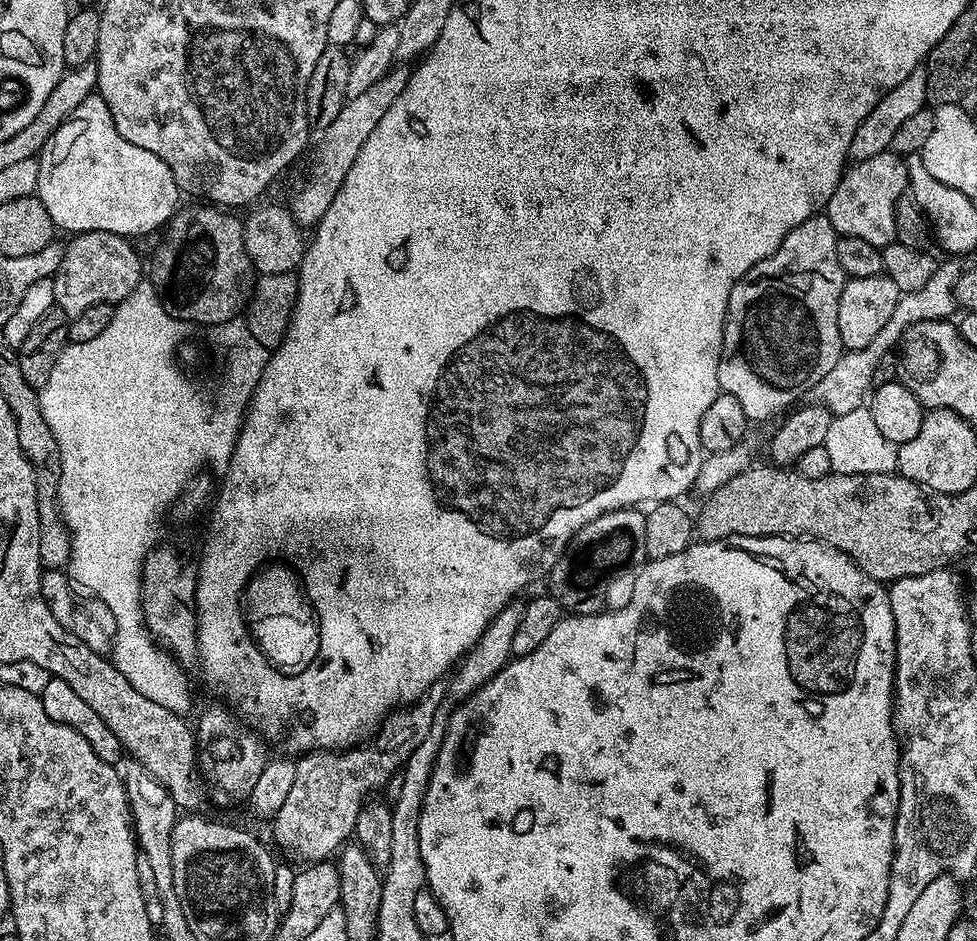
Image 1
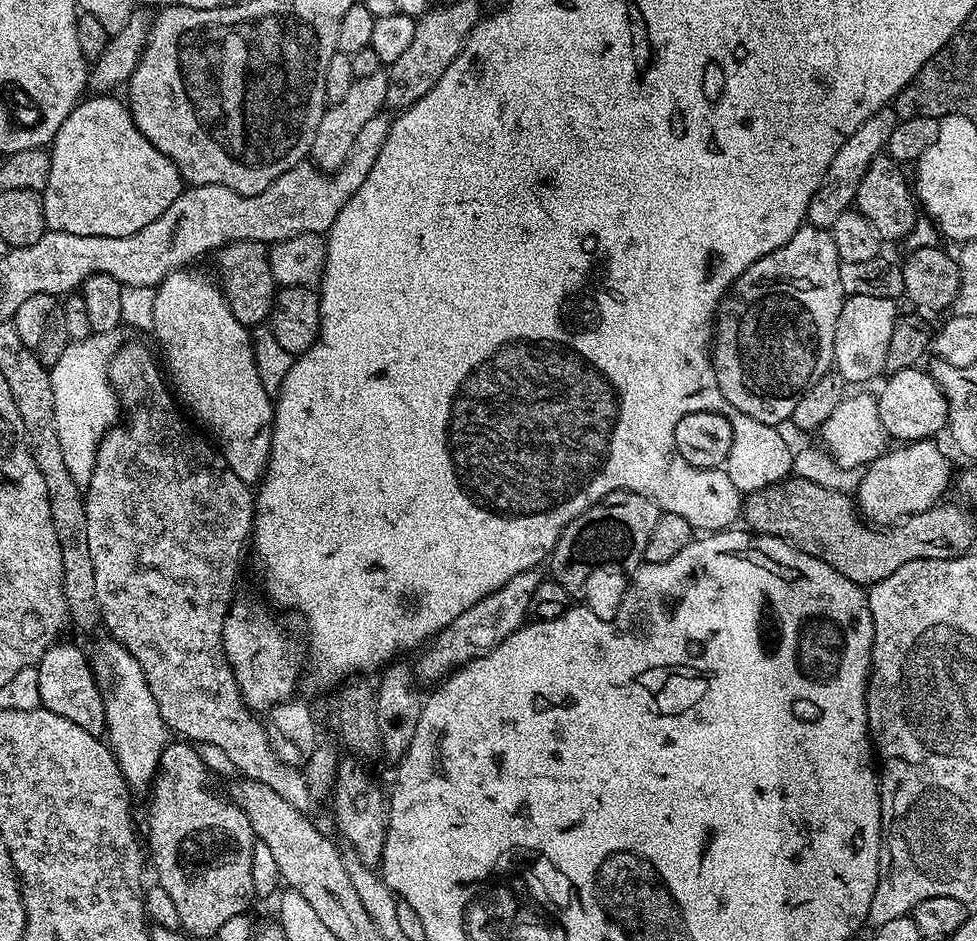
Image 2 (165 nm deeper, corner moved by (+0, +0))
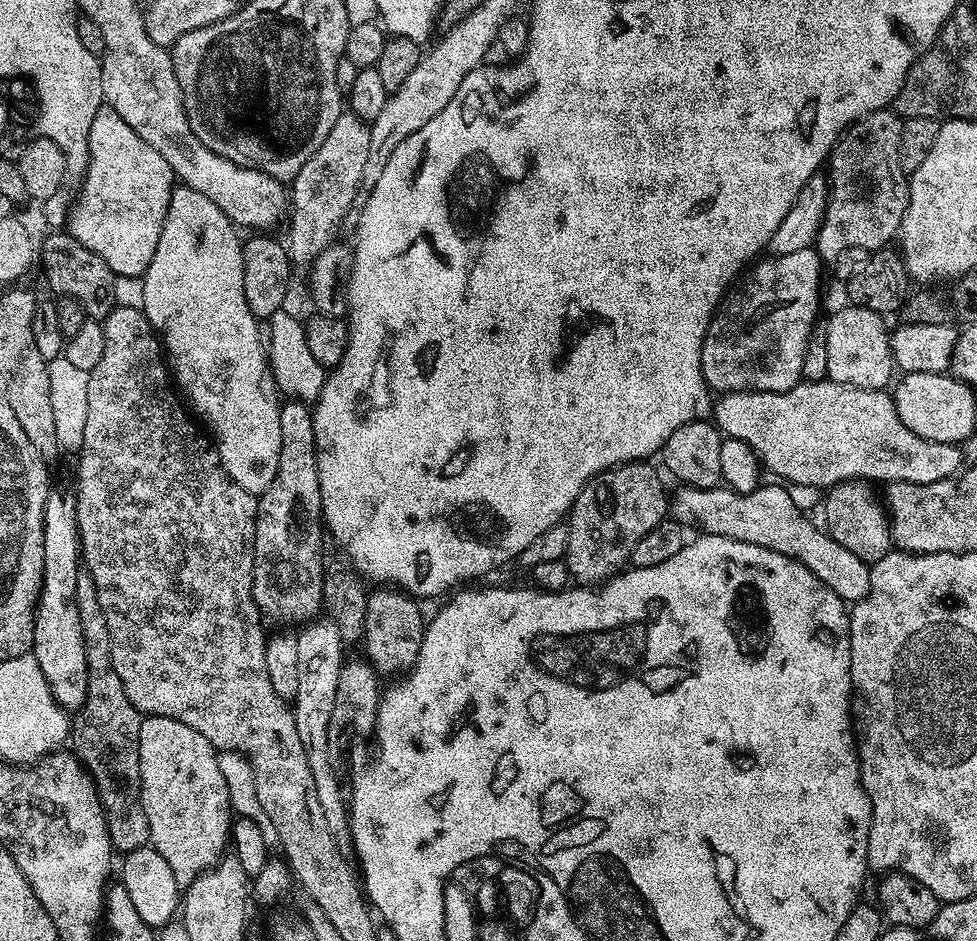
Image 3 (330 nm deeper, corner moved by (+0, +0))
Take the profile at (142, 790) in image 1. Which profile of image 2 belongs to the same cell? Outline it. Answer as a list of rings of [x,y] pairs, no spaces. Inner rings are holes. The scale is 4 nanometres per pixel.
[[[113,640],[105,641],[98,648],[96,660],[94,656],[94,670],[100,676],[108,674],[111,682],[104,704],[107,720],[106,738],[129,787],[136,792],[147,791],[160,768],[161,755],[167,748],[170,733],[164,719],[158,714],[158,704],[150,693],[141,664],[120,643]]]

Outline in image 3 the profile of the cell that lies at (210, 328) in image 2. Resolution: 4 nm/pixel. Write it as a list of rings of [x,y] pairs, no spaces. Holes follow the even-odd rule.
[[[173,187],[172,197],[168,203],[168,213],[164,219],[164,229],[158,238],[158,246],[154,250],[154,258],[150,258],[150,266],[145,270],[142,277],[142,283],[144,283],[142,311],[144,317],[152,323],[152,330],[156,333],[163,351],[166,353],[166,364],[170,369],[171,379],[174,381],[179,395],[183,397],[187,407],[197,417],[200,415],[204,419],[205,425],[203,424],[203,427],[207,429],[211,439],[214,441],[216,453],[220,455],[220,461],[226,470],[226,474],[230,474],[230,478],[234,482],[238,482],[238,486],[242,486],[242,490],[259,497],[260,493],[266,490],[266,486],[270,486],[270,482],[274,482],[274,474],[278,474],[278,458],[282,450],[282,430],[278,426],[278,414],[280,413],[282,397],[276,390],[276,383],[272,377],[272,368],[268,365],[266,344],[262,339],[262,328],[261,325],[260,328],[256,325],[259,324],[258,317],[252,313],[250,306],[246,302],[244,245],[242,236],[239,236],[239,234],[241,235],[237,225],[233,224],[225,212],[218,210],[218,206],[214,206],[214,202],[210,202],[210,198],[206,198],[206,194],[200,194],[198,190],[193,188]]]

